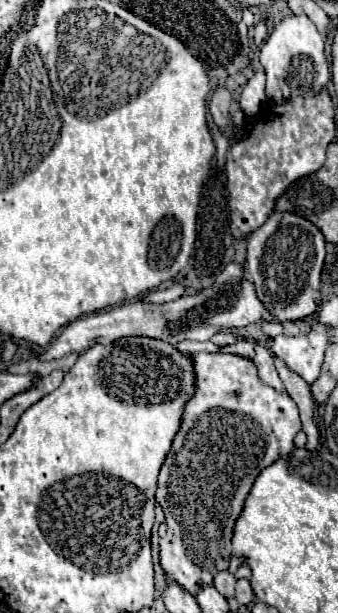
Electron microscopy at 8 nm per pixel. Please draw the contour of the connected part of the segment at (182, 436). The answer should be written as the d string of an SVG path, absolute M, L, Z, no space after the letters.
M191 354L193 362L195 362L195 376L197 376L197 388L195 388L195 396L187 402L185 406L185 412L183 412L183 422L181 422L181 430L177 432L175 440L173 440L173 446L171 446L171 452L167 454L167 460L161 468L161 474L159 474L159 482L157 482L157 502L159 506L163 508L165 512L165 524L167 524L167 534L165 538L161 540L161 546L159 546L159 564L161 564L161 570L167 578L167 582L177 582L183 590L187 590L189 594L197 596L201 592L201 588L205 584L211 584L213 582L213 574L221 572L221 570L227 570L229 566L229 560L231 560L231 536L233 536L233 524L237 520L237 516L241 514L243 510L243 502L245 502L245 496L249 494L251 490L251 484L255 482L255 478L259 476L259 472L263 468L267 468L269 464L273 464L279 456L283 454L289 454L295 444L293 444L293 438L295 434L301 430L301 422L299 422L299 410L297 410L297 404L293 402L293 398L285 392L277 392L275 388L263 384L257 376L257 368L251 360L247 358L241 358L241 356L235 356L235 354Z

